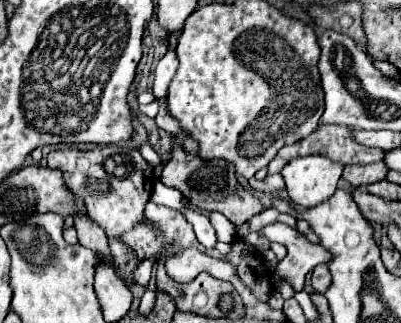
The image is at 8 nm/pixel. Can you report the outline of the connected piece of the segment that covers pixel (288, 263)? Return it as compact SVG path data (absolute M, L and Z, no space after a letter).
M273 222L267 228L263 226L257 234L287 248L287 256L277 264L275 272L281 278L289 280L293 290L303 288L305 274L311 272L317 264L329 262L329 252L325 252L325 248L321 248L319 244L311 244L305 236L301 236L295 228L287 224Z

